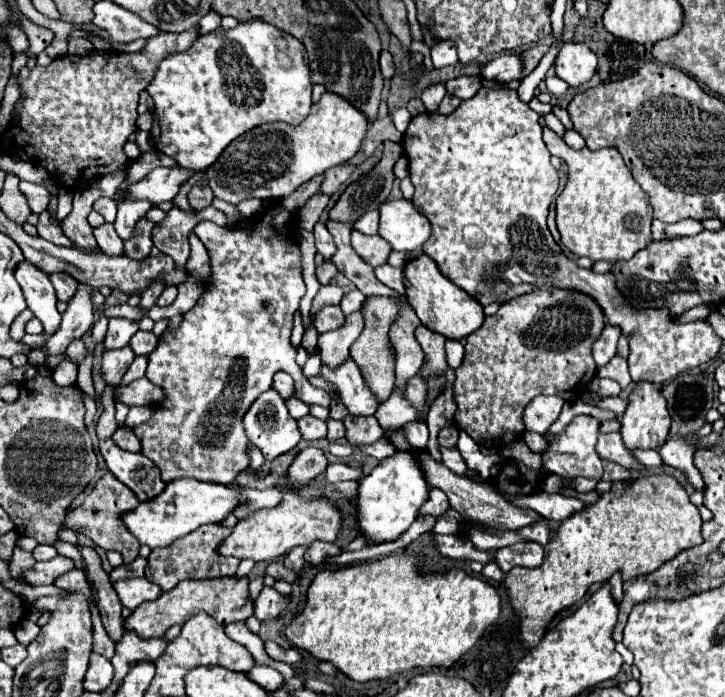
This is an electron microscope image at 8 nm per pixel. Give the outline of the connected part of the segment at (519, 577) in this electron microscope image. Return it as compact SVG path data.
M651 475L635 479L629 487L623 483L613 483L609 493L603 493L597 503L587 505L583 511L573 513L569 519L559 523L555 537L545 545L545 561L535 569L515 567L505 577L505 589L509 595L509 605L519 615L519 637L527 649L533 649L545 635L551 619L583 599L593 583L607 581L613 573L621 573L623 581L649 575L665 561L671 561L681 551L697 547L703 543L699 509L689 501L685 489L671 475Z

